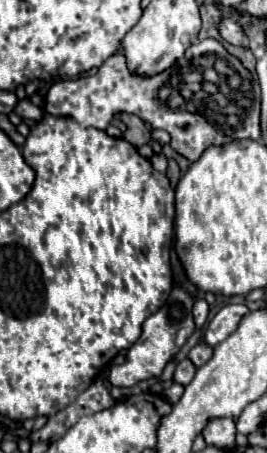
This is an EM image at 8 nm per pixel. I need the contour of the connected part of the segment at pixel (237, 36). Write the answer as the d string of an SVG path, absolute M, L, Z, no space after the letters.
M231 18L221 20L219 32L221 32L223 40L227 40L227 42L231 42L231 44L235 44L235 46L241 46L241 48L249 48L249 46L247 46L247 36L245 36L243 28L241 28L235 20L231 20Z

